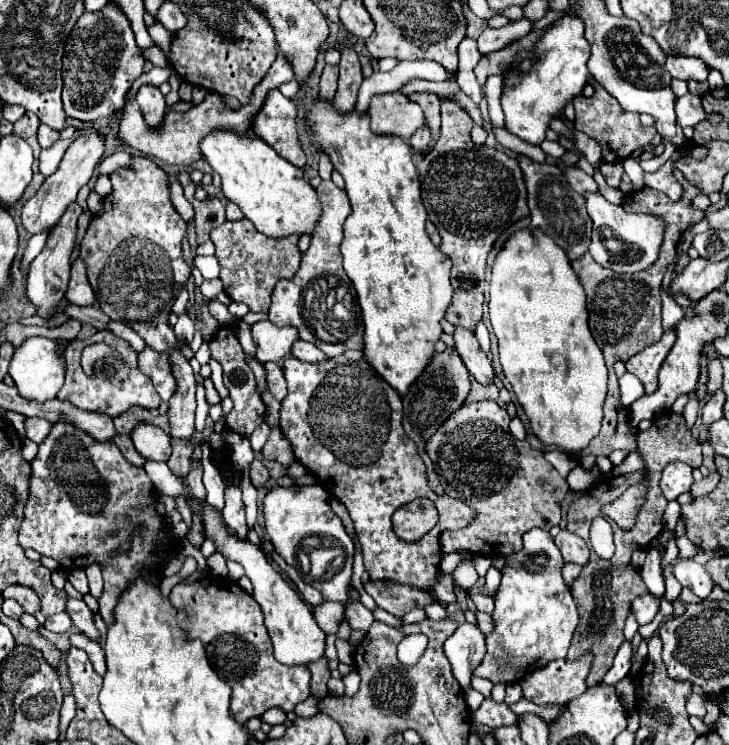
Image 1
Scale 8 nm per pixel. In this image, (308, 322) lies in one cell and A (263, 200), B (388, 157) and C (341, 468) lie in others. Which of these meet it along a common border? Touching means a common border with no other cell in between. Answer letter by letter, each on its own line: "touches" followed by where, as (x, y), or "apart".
A: touches (321, 210)
B: touches (347, 273)
C: touches (335, 356)

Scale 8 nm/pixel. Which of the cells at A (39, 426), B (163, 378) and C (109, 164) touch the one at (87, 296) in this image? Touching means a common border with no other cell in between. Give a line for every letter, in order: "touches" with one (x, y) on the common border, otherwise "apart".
A: apart
B: apart
C: apart

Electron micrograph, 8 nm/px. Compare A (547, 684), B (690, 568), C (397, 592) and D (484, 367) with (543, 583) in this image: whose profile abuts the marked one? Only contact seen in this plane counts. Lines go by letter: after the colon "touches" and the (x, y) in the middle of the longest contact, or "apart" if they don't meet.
A: touches (541, 667)
B: apart
C: apart
D: apart

